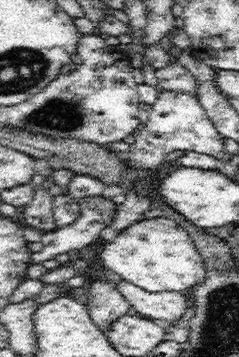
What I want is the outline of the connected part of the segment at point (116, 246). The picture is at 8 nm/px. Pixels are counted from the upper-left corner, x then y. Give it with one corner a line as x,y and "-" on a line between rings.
165,215
136,221
126,227
113,242
103,243
100,257
105,267
145,291
190,292
204,279
204,261
193,238
175,219

